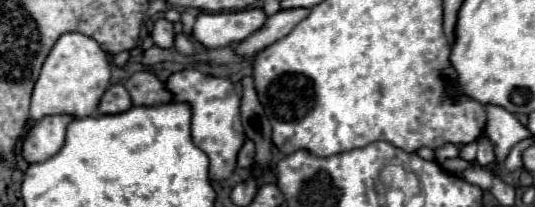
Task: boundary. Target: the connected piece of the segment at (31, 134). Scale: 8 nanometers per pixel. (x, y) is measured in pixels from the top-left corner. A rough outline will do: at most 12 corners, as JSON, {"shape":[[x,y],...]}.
{"shape":[[67,115],[37,121],[25,135],[21,157],[53,157],[73,121]]}

